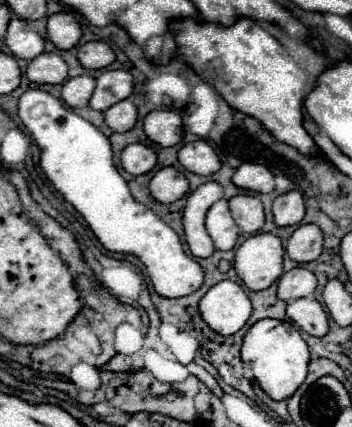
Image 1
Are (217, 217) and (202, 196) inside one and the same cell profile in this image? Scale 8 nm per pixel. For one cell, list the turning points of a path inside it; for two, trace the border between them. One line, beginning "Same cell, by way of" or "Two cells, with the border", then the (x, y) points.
Two cells, with the border (216, 250), (213, 240), (211, 239), (211, 236), (209, 235), (209, 232), (207, 231), (205, 225), (206, 214), (217, 201), (220, 201), (224, 198)

